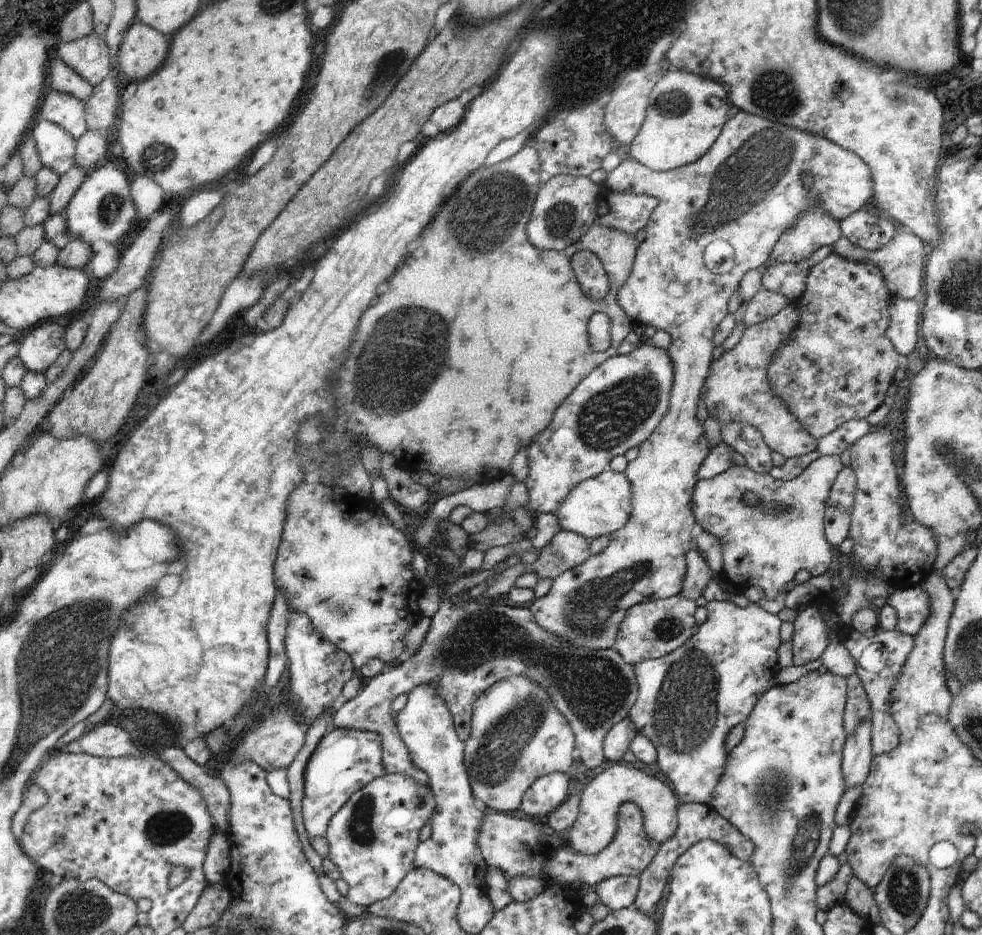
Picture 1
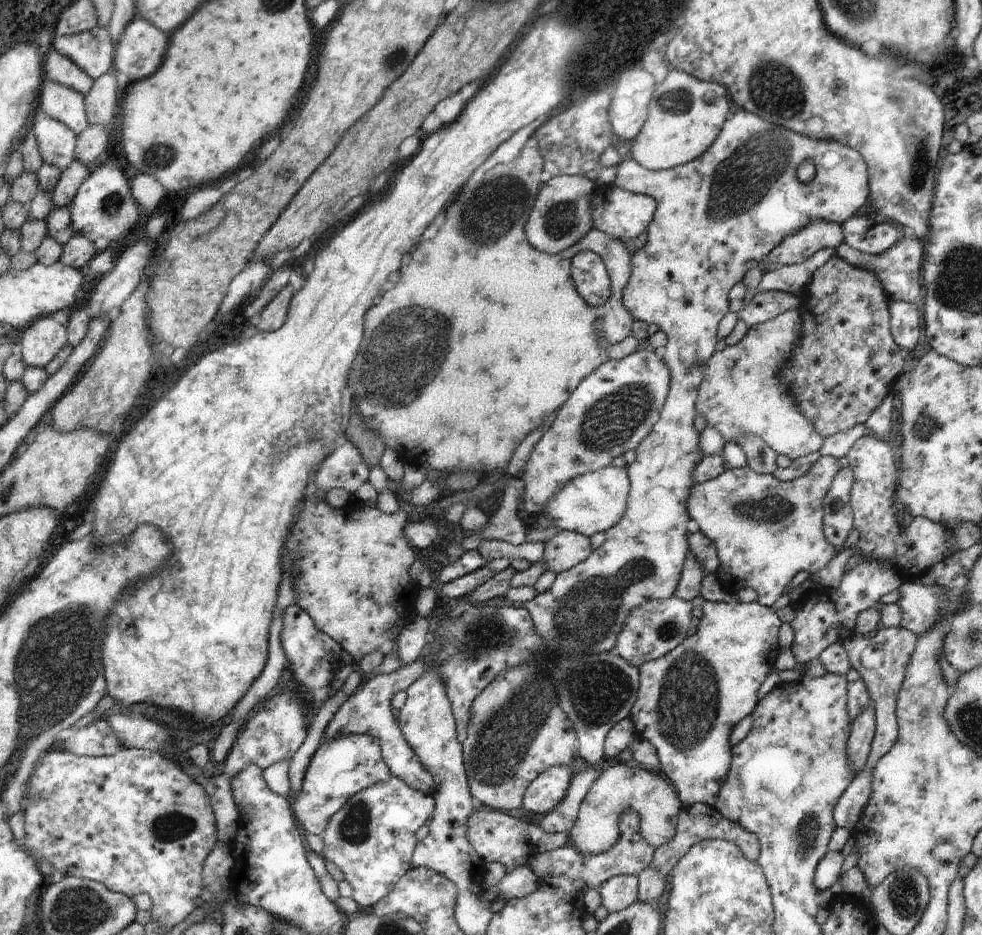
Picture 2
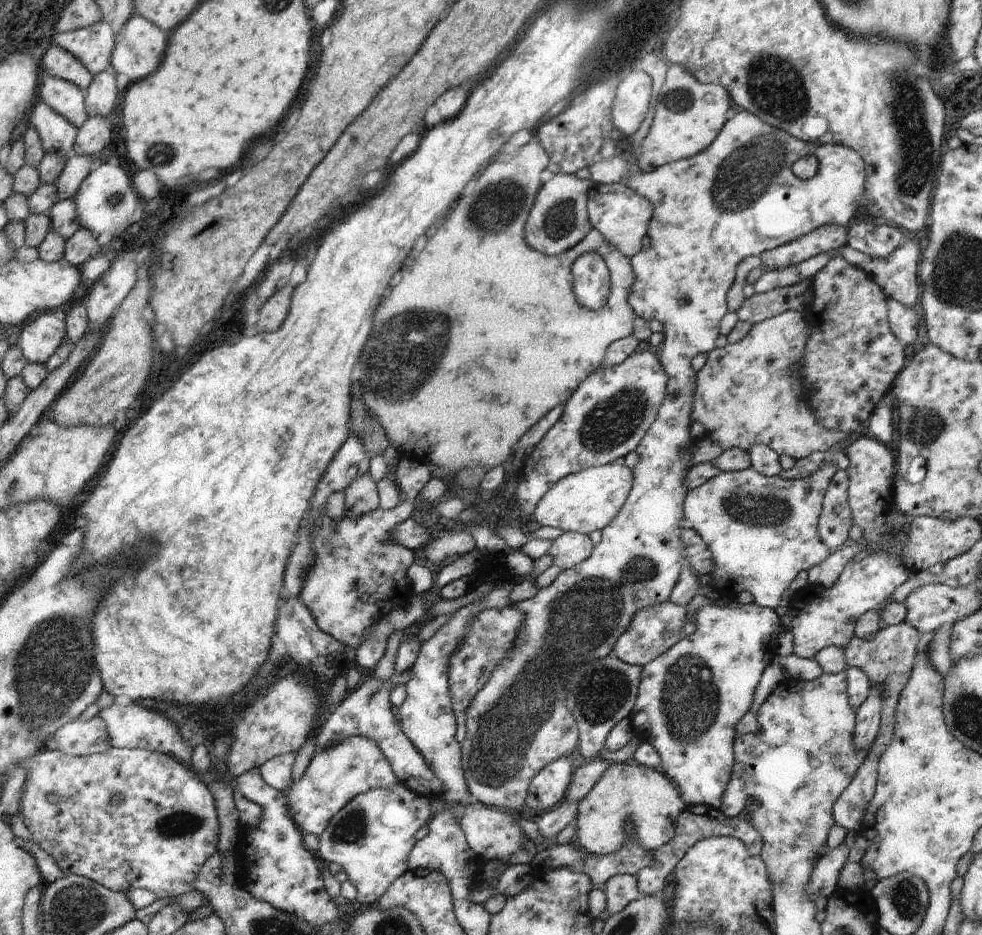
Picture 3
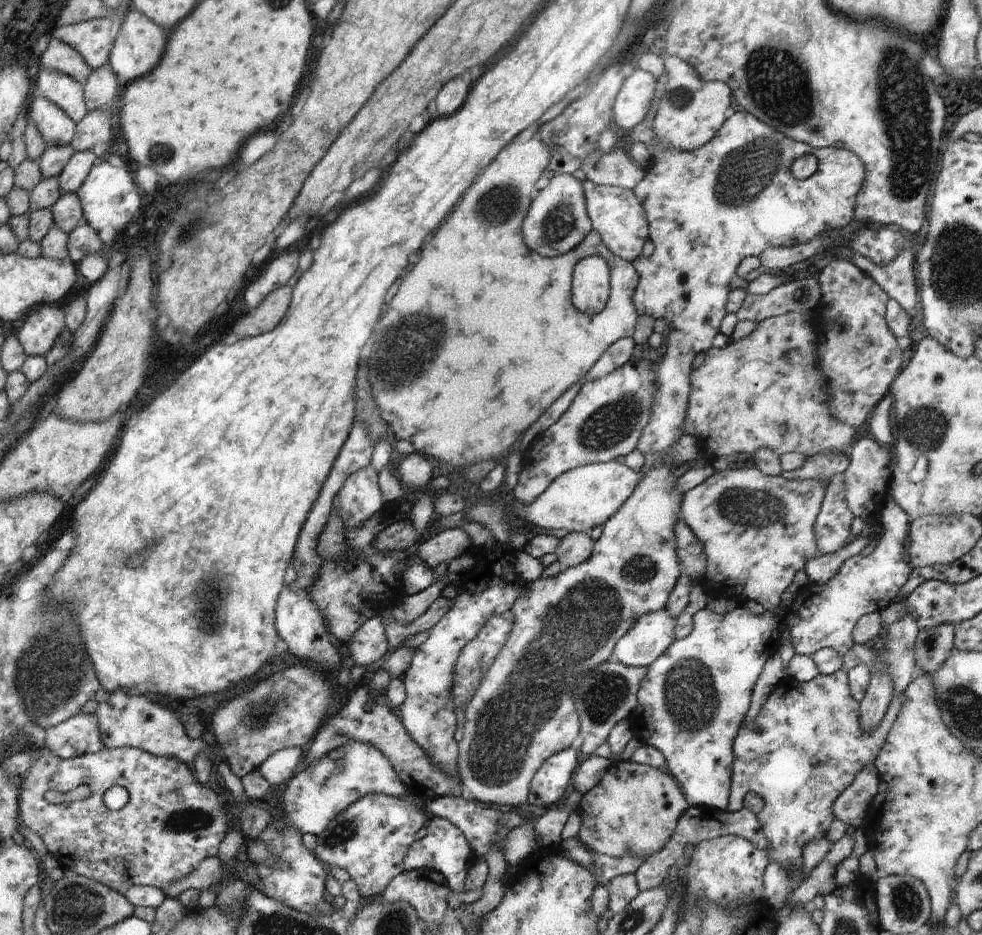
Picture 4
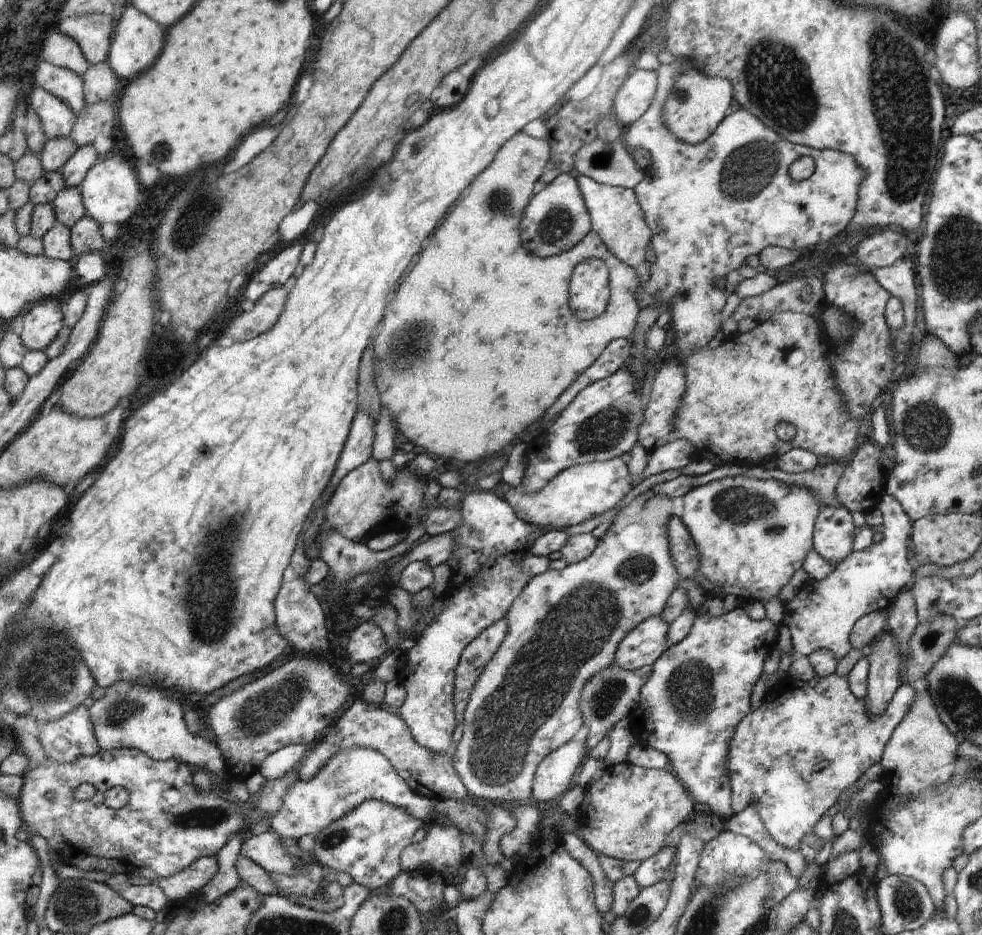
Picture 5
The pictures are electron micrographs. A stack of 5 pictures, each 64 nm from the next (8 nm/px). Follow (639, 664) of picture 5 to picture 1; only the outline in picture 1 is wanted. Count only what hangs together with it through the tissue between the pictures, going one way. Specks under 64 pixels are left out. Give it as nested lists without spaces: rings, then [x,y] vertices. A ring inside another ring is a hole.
[[[684,595],[667,599],[647,600],[626,609],[626,616],[619,624],[613,649],[628,664],[635,665],[646,659],[657,659],[680,648],[693,634],[696,628],[696,603]]]

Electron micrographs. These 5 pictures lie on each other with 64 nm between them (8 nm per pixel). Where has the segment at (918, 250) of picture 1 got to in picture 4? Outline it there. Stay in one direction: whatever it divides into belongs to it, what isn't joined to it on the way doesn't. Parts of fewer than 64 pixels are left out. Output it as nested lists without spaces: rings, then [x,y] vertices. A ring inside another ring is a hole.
[[[912,248],[904,249],[888,264],[877,265],[868,258],[853,253],[850,261],[875,280],[890,299],[896,300],[908,314],[913,315],[919,301],[919,285],[914,274],[914,254]]]

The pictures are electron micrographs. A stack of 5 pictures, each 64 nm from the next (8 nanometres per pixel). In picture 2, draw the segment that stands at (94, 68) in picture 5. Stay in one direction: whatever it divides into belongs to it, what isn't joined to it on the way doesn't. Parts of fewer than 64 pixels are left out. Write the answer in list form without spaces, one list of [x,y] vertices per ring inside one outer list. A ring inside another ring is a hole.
[[[108,72],[97,78],[84,99],[88,124],[110,127],[112,118],[119,115],[118,102],[116,73]]]

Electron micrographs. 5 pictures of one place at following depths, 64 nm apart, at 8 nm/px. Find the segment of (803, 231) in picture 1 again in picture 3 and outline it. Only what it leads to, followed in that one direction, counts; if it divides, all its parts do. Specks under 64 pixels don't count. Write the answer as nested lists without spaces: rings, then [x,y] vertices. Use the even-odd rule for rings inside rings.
[[[822,225],[787,242],[785,245],[763,252],[759,257],[762,267],[772,269],[774,266],[774,268],[779,269],[800,264],[821,252],[830,252],[830,250],[846,244],[847,232],[845,227]]]

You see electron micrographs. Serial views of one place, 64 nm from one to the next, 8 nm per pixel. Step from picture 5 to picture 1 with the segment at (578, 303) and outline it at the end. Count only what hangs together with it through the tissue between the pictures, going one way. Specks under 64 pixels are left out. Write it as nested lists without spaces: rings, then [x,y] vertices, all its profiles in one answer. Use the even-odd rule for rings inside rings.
[[[576,251],[571,258],[571,267],[583,294],[599,301],[609,292],[609,276],[593,252]]]

